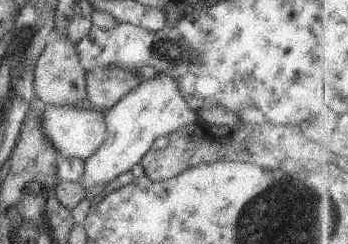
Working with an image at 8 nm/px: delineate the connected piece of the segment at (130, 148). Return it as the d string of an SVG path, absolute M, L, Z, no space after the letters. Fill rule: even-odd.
M157 73L153 78L142 80L136 89L132 89L121 97L109 110L105 111L106 137L96 151L83 159L84 171L80 177L80 185L88 187L104 186L121 173L126 173L139 163L140 158L149 150L152 141L158 136L170 135L176 129L192 123L200 123L201 118L194 113L172 77L166 73Z

